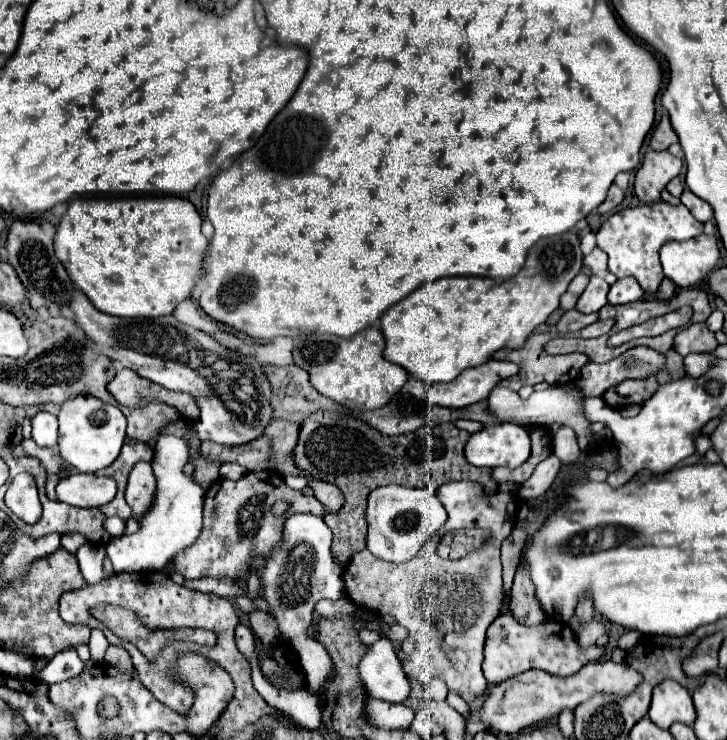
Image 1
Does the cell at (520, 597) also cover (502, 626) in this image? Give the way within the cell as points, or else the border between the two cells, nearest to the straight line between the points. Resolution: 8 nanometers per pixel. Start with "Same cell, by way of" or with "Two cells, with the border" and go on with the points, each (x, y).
Two cells, with the border (506, 606), (509, 607), (509, 610), (513, 611), (513, 614), (517, 617), (517, 620), (520, 620), (523, 624), (529, 626), (542, 624), (548, 617)

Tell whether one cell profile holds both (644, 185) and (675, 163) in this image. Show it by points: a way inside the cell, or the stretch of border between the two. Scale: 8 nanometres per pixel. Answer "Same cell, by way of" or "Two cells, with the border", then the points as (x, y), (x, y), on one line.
Same cell, by way of (644, 181), (665, 177)

